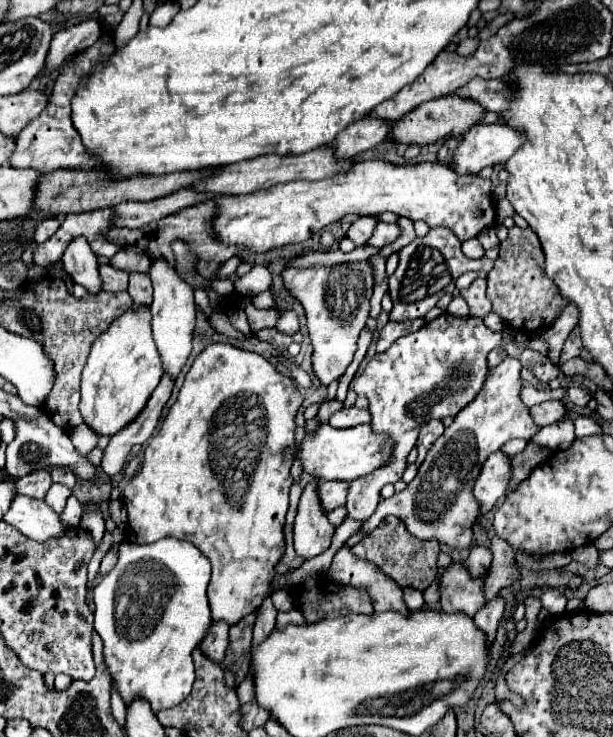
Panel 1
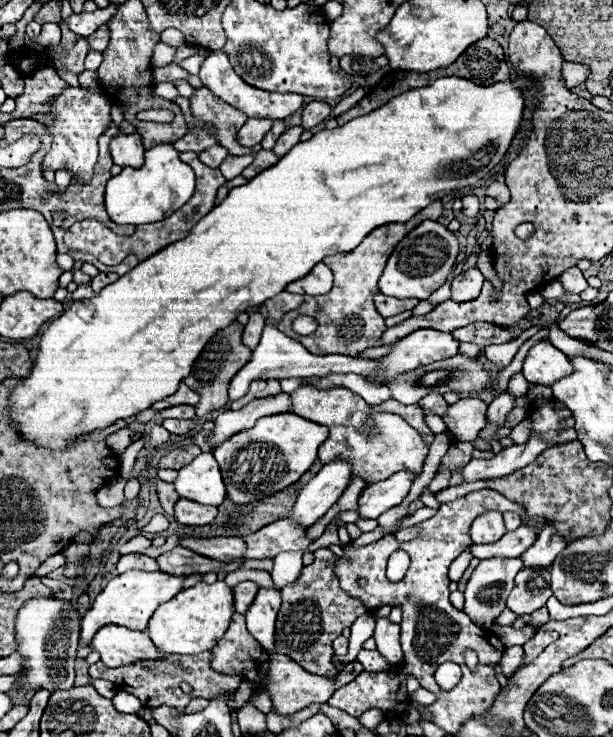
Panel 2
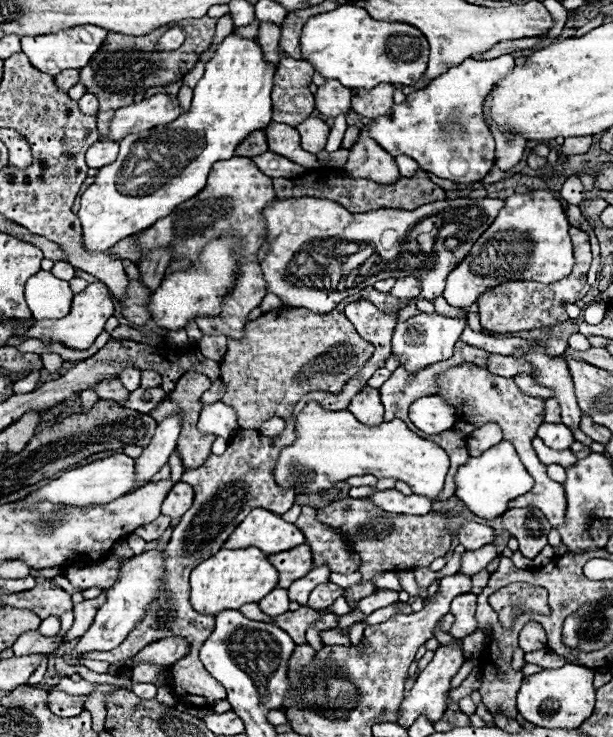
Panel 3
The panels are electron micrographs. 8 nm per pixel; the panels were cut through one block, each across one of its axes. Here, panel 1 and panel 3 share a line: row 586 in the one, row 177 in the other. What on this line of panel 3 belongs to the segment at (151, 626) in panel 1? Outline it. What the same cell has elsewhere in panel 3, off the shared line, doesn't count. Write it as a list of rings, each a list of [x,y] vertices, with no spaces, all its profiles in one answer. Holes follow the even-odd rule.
[[[236,34],[224,38],[206,62],[206,72],[194,88],[190,110],[170,124],[124,136],[116,162],[98,168],[96,180],[80,200],[78,216],[82,220],[84,248],[106,252],[122,238],[150,228],[178,204],[196,196],[206,186],[214,162],[232,158],[234,148],[244,138],[270,124],[274,72],[274,66],[264,62],[256,40],[244,40]],[[138,140],[148,150],[146,162],[150,166],[138,166]]]

